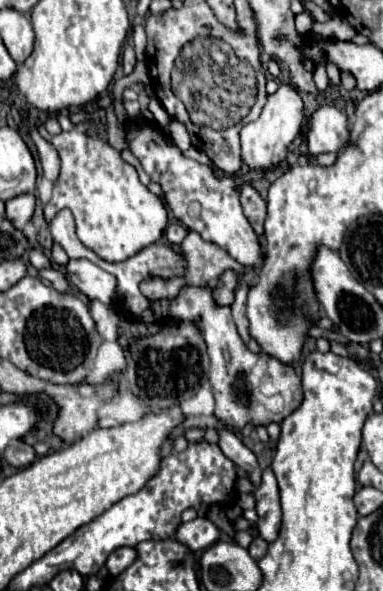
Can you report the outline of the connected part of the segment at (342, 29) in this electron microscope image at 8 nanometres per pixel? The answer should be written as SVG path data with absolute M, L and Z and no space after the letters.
M336 16L334 20L324 22L324 24L314 22L312 32L320 34L320 36L324 36L324 38L336 38L336 40L352 40L354 34L356 34L356 30L354 30L346 20L342 20L340 16Z

